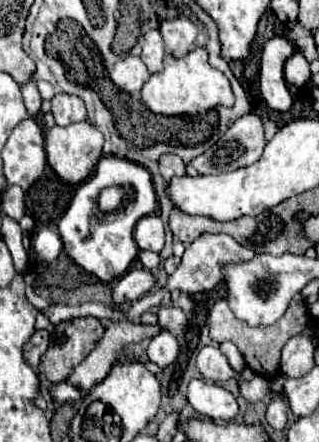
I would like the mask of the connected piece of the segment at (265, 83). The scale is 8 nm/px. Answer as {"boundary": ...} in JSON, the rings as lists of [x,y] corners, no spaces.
{"boundary":[[[271,38],[263,46],[261,54],[261,68],[259,68],[259,86],[261,96],[267,104],[293,104],[291,94],[287,90],[283,66],[287,58],[291,58],[295,46],[287,38]]]}

